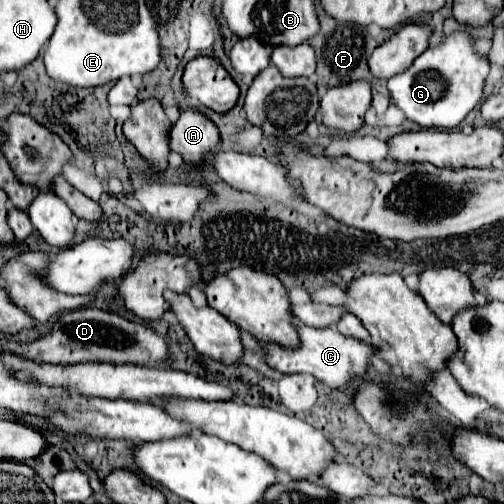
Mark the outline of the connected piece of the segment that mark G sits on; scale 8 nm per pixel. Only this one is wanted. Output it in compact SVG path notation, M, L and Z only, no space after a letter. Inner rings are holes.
M467 30L451 32L441 44L427 48L413 64L387 80L391 100L405 116L423 128L457 128L459 122L481 102L489 60L473 46L473 36Z

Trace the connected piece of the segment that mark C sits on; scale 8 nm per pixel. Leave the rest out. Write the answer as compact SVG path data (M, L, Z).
M297 324L297 332L299 332L299 346L297 348L285 348L285 346L273 344L273 342L259 344L261 350L265 352L265 362L269 368L273 368L281 374L293 374L293 372L311 374L319 382L329 386L331 390L343 390L351 378L365 374L367 360L373 354L373 348L369 344L343 336L335 326L311 328L305 324Z

